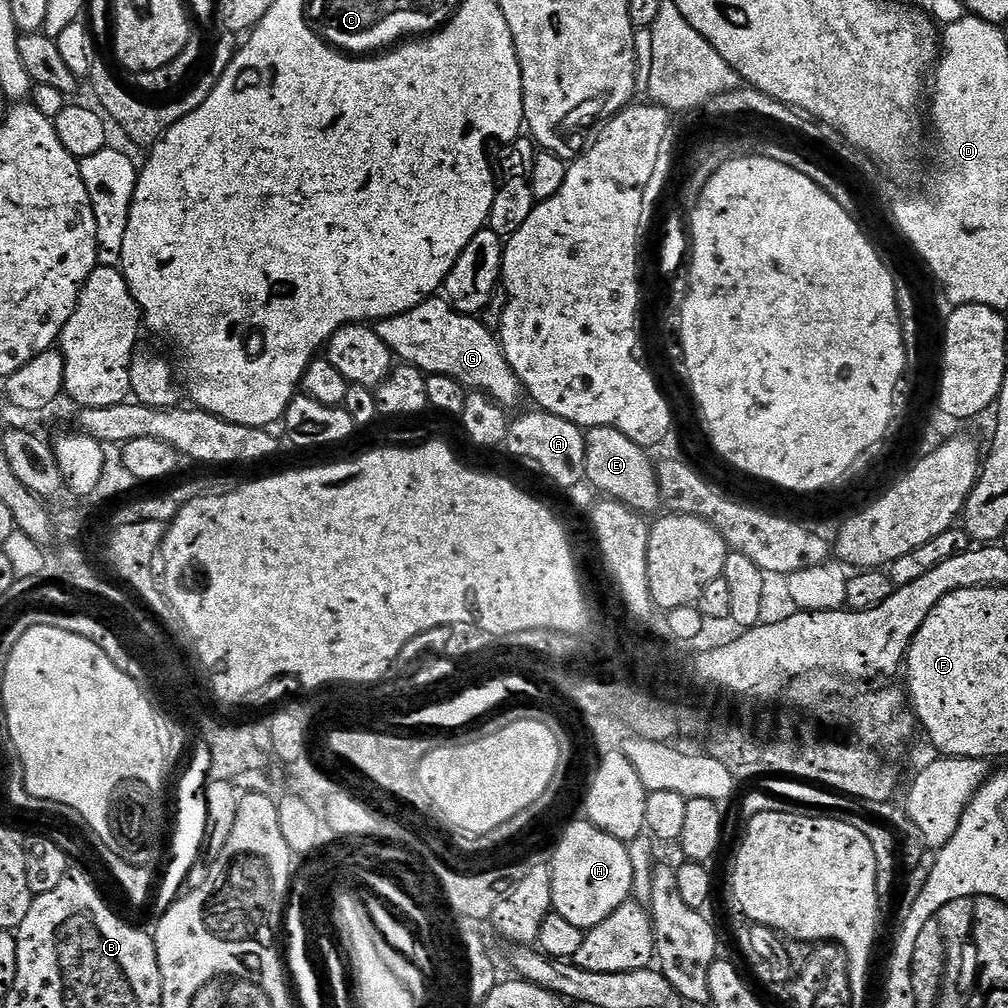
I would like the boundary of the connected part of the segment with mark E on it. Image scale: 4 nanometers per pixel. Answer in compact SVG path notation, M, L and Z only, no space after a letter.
M589 428L586 432L586 480L593 484L598 491L604 492L605 497L620 501L627 508L632 508L635 512L649 514L656 507L661 507L660 483L656 477L657 465L652 464L652 460L647 451L639 448L633 440L626 438L626 434L619 432L617 428Z

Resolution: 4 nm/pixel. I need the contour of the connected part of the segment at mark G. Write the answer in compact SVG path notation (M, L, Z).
M447 299L422 302L414 306L414 310L406 310L406 314L379 321L375 330L393 357L420 368L425 374L449 376L465 388L485 392L505 406L518 403L522 397L520 380L510 362L506 362L497 333L487 328L483 319L457 312Z

